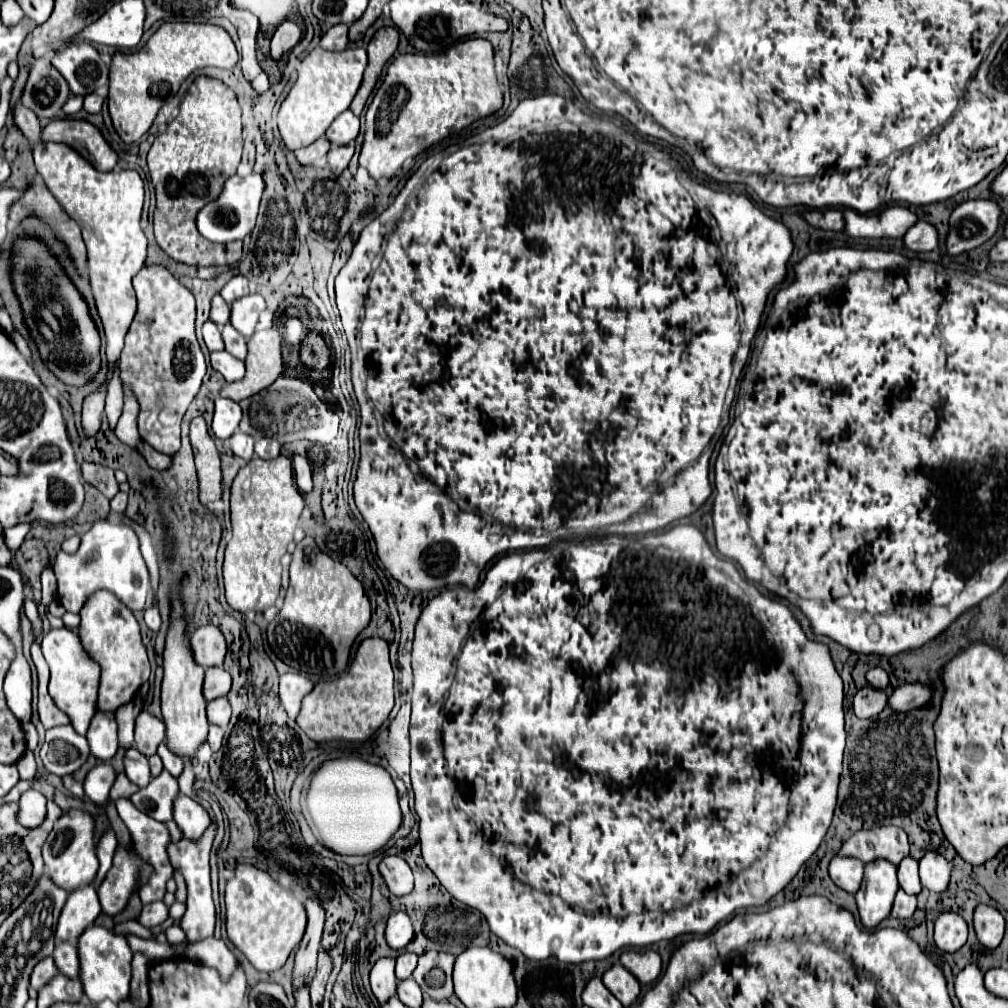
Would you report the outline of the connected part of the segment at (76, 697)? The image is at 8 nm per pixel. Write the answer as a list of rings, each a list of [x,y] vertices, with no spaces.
[[[66,627],[51,629],[44,634],[41,650],[51,668],[49,694],[55,700],[55,704],[71,718],[71,726],[83,736],[89,728],[93,714],[97,712],[97,690],[101,668],[97,662],[93,662],[93,658],[87,658],[87,652],[79,642],[79,634]]]

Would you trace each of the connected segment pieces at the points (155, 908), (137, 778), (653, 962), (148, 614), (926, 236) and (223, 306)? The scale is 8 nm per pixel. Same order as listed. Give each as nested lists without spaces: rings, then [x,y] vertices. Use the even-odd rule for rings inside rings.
[[[151,902],[151,904],[143,906],[141,914],[137,916],[137,922],[143,924],[145,928],[153,928],[167,920],[167,912],[169,912],[169,908],[163,902]]]
[[[131,746],[127,752],[125,752],[125,758],[123,758],[123,766],[125,766],[125,774],[127,778],[137,784],[139,788],[147,786],[147,782],[151,780],[151,774],[149,774],[149,762],[143,754],[139,754],[139,750],[135,746]]]
[[[629,950],[621,954],[621,964],[641,982],[653,984],[661,974],[661,956],[655,950]]]
[[[151,606],[151,608],[145,610],[145,624],[147,624],[149,630],[153,630],[153,632],[159,630],[159,626],[161,626],[161,616],[159,616],[157,606]]]
[[[919,220],[905,236],[903,236],[903,242],[909,250],[915,250],[915,252],[929,252],[929,250],[935,250],[937,244],[939,244],[939,234],[937,234],[937,228],[929,222],[923,222]]]
[[[217,294],[215,298],[213,298],[213,302],[211,302],[211,320],[217,324],[217,326],[225,326],[227,322],[229,322],[229,306],[227,306],[227,302],[223,302],[223,298]]]

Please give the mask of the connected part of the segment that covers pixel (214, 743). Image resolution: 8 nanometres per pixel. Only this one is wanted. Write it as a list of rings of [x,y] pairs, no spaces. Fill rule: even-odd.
[[[209,726],[209,738],[207,738],[207,742],[209,742],[209,746],[211,746],[211,750],[213,752],[217,752],[219,748],[221,748],[221,744],[223,744],[223,730],[219,728],[219,726]]]

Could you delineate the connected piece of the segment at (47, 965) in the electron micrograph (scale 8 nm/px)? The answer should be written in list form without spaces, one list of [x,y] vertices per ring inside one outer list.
[[[47,956],[47,958],[43,958],[43,960],[33,968],[29,984],[31,984],[31,988],[39,990],[39,988],[45,986],[55,974],[57,974],[57,970],[55,970],[55,962],[51,962],[51,956]]]

